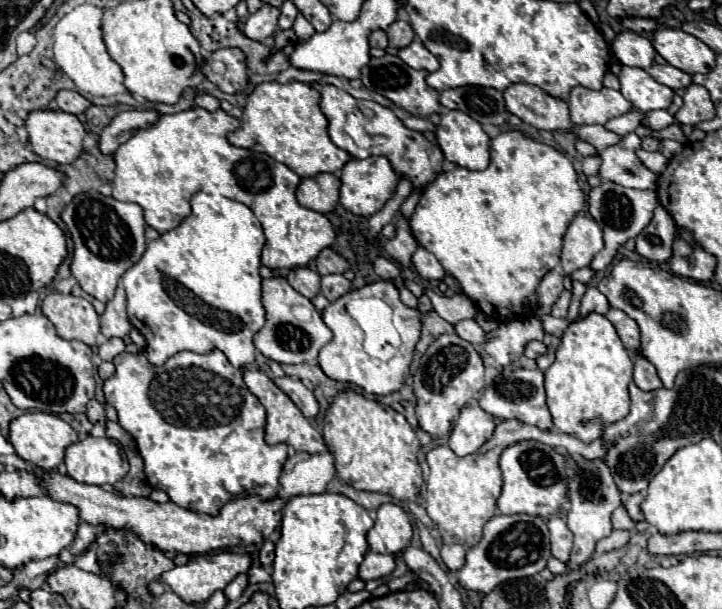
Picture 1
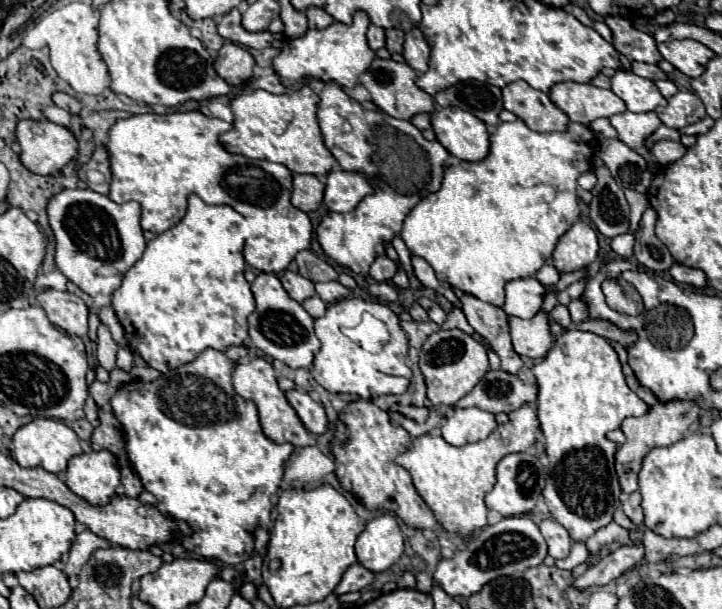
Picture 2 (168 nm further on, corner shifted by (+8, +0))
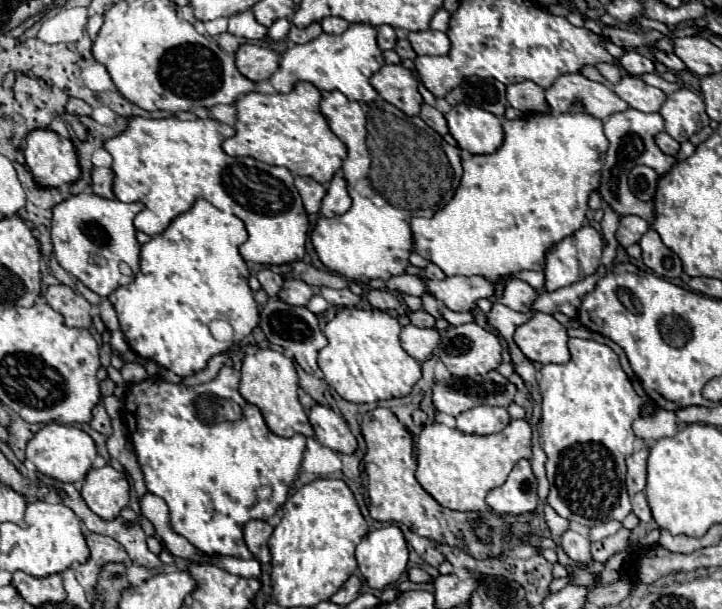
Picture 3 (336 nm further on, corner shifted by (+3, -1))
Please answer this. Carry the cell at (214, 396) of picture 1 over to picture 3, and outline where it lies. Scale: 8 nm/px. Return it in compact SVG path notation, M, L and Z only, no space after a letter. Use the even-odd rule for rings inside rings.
M223 365L213 381L197 387L187 387L183 383L173 385L161 379L145 379L129 387L125 397L125 417L147 489L169 505L173 531L183 535L205 555L253 559L243 541L241 529L251 519L269 519L275 509L285 503L289 487L299 473L307 437L297 433L287 439L271 433L261 417L261 411L247 403L237 387L239 371L229 365ZM257 487L269 487L271 499L257 501Z

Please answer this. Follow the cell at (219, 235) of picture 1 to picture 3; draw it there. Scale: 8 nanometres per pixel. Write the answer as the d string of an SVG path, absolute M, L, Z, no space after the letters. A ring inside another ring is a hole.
M199 199L187 213L173 219L163 233L151 237L151 241L141 247L139 273L129 285L123 285L109 295L109 301L113 301L113 307L117 311L121 331L129 347L139 357L155 361L157 365L181 377L189 377L197 371L203 371L213 355L227 351L233 343L251 335L253 327L259 323L259 311L253 293L247 285L247 265L239 255L239 245L245 243L245 237L247 231L241 219L225 215L209 201ZM215 319L225 319L231 323L235 331L235 339L231 343L223 343L213 337L213 333L209 331L209 323Z

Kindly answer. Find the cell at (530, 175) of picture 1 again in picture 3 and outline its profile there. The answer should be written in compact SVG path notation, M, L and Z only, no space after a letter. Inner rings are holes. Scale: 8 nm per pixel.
M575 101L575 105L571 105L571 109L567 113L561 113L561 115L531 115L531 117L523 117L523 119L505 121L505 143L495 153L491 153L491 155L473 155L469 161L463 161L465 173L461 177L461 185L459 185L453 201L449 201L449 205L445 205L445 209L437 211L431 219L417 217L417 219L411 221L411 229L413 229L413 237L415 237L415 251L419 255L423 255L425 259L433 261L435 265L439 265L445 271L447 277L453 277L453 275L481 275L481 277L489 277L489 281L497 281L501 285L509 275L513 275L517 271L523 271L523 269L543 271L545 253L557 241L573 235L583 225L587 209L589 209L587 199L601 183L601 167L603 167L607 147L609 147L609 141L603 133L603 121L589 115L581 101Z

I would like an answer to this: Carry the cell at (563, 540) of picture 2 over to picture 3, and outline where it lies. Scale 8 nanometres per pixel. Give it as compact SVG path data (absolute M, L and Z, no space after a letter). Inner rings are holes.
M567 531L567 533L563 535L563 549L565 549L565 553L567 553L573 561L577 561L577 563L581 563L581 565L593 563L593 557L591 557L589 547L591 547L591 541L589 541L587 537L575 533L575 531Z

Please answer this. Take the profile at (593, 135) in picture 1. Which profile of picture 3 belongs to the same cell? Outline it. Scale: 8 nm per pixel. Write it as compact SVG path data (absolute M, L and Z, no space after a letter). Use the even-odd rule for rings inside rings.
M531 81L513 83L507 87L507 101L523 113L549 113L543 89Z

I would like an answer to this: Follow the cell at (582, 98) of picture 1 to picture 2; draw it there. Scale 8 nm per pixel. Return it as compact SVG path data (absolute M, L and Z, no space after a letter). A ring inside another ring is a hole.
M560 82L550 90L552 102L562 108L570 122L592 124L596 118L608 118L626 110L626 104L612 92L592 84Z

